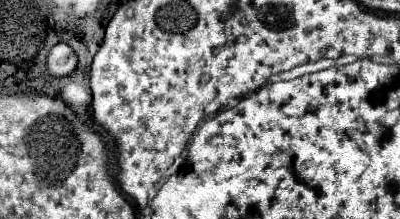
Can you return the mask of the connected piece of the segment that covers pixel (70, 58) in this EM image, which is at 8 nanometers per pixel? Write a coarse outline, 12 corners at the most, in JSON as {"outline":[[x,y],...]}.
{"outline":[[57,43],[47,57],[51,77],[67,77],[77,67],[75,51]]}

